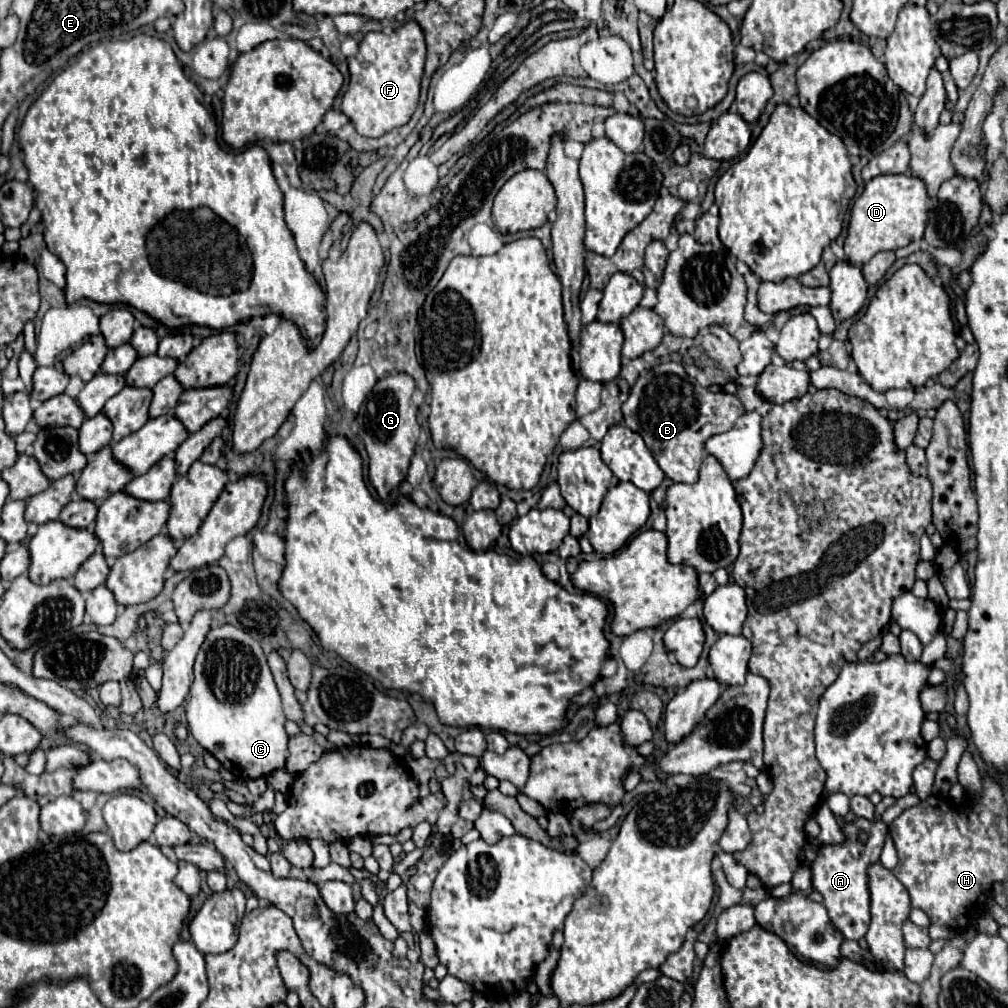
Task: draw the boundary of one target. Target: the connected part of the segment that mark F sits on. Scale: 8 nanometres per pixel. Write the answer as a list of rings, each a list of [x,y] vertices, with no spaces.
[[[415,21],[405,23],[393,33],[367,33],[359,43],[357,55],[347,59],[351,81],[343,95],[341,109],[357,127],[359,135],[381,137],[405,125],[417,103],[425,65],[425,39]]]

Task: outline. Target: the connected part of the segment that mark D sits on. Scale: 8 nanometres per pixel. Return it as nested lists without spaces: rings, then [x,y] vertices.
[[[879,175],[871,179],[861,197],[853,203],[845,239],[845,259],[857,267],[865,265],[879,251],[897,251],[921,239],[927,223],[927,191],[921,179],[911,175]]]

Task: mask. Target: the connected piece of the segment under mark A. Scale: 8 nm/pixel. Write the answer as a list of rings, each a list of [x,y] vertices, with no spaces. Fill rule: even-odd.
[[[863,817],[855,819],[853,823],[843,825],[845,831],[849,831],[849,835],[853,835],[853,843],[845,843],[845,847],[821,847],[817,859],[811,865],[813,871],[813,887],[823,895],[823,903],[829,911],[831,921],[835,923],[835,927],[843,933],[845,939],[855,939],[859,941],[867,927],[869,927],[869,887],[867,887],[867,865],[879,861],[881,849],[885,845],[885,837],[889,827],[883,821],[867,821]],[[865,829],[869,833],[869,841],[863,845],[857,839],[857,831]]]

